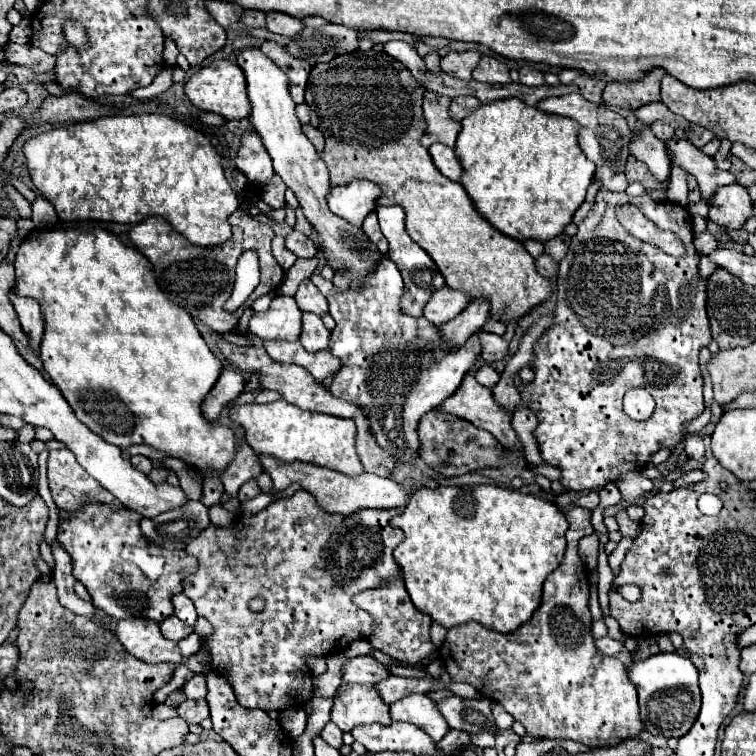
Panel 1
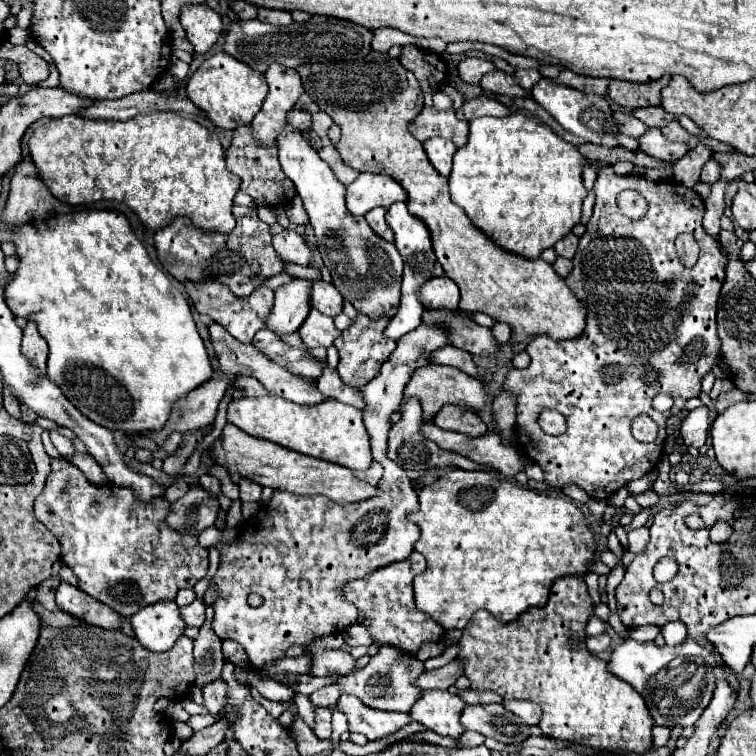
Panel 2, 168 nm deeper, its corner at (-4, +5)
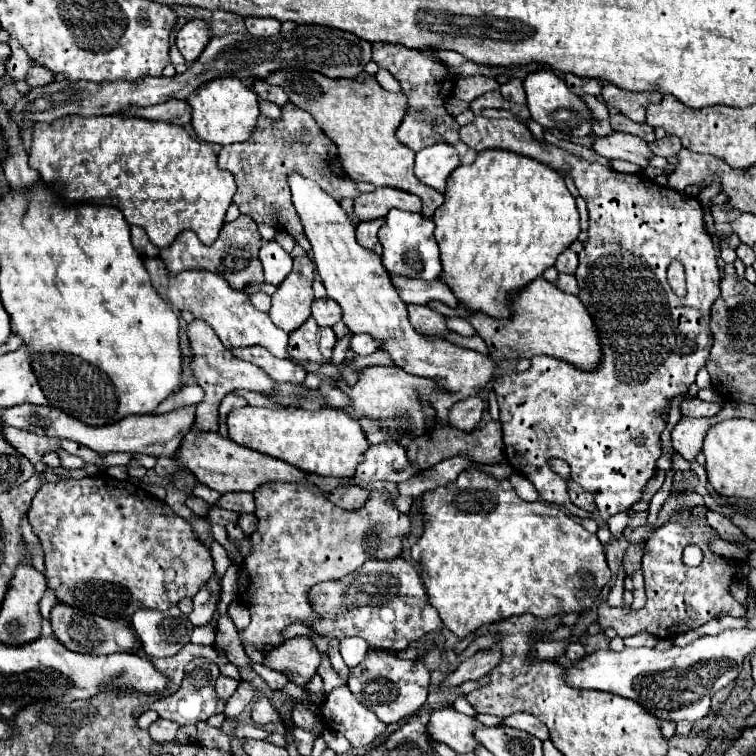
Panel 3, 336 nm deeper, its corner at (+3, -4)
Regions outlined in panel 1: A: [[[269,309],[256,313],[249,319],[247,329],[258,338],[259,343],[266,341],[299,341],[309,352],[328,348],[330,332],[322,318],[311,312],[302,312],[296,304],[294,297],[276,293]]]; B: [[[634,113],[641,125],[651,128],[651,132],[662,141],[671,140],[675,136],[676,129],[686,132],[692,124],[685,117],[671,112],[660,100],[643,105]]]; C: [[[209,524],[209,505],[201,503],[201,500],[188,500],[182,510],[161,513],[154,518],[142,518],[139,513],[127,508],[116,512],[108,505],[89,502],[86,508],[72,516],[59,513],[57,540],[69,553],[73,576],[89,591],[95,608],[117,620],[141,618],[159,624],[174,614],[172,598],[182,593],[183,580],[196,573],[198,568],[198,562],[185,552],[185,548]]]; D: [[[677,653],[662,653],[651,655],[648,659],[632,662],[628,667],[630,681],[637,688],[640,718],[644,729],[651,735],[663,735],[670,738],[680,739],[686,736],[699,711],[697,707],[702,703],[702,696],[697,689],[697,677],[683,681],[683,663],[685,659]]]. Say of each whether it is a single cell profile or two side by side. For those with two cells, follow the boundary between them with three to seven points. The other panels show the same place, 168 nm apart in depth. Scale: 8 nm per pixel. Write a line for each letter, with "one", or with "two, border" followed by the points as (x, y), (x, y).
A: two, border (302, 312), (301, 331), (298, 340)
B: two, border (646, 126), (658, 119), (666, 122), (674, 130)
C: two, border (141, 517), (138, 526), (148, 540), (162, 548), (184, 550)
D: one

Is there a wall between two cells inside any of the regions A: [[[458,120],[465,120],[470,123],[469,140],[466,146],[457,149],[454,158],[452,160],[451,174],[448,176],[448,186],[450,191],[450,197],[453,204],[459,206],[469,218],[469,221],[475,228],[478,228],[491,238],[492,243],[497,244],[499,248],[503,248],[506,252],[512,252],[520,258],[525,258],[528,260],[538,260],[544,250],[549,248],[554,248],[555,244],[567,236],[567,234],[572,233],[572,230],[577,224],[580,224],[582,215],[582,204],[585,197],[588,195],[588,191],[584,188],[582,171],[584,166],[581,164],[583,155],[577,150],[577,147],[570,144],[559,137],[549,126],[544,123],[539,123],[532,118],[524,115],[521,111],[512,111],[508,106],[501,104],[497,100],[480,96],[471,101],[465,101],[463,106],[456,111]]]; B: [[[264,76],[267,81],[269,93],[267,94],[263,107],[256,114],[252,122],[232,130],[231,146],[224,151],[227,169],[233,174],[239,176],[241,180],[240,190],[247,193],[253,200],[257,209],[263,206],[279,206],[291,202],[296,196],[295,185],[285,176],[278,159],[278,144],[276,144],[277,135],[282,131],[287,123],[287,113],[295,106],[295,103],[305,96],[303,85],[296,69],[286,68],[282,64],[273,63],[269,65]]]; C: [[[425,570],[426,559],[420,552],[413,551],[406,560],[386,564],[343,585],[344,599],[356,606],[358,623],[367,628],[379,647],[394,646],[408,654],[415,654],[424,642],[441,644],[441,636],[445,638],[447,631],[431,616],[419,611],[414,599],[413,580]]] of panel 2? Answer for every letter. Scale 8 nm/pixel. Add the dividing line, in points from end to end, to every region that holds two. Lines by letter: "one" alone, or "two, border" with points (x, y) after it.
A: two, border (512, 111), (510, 114), (503, 116), (476, 116), (470, 122)
B: two, border (250, 124), (250, 131), (257, 139), (264, 144), (275, 143)
C: one

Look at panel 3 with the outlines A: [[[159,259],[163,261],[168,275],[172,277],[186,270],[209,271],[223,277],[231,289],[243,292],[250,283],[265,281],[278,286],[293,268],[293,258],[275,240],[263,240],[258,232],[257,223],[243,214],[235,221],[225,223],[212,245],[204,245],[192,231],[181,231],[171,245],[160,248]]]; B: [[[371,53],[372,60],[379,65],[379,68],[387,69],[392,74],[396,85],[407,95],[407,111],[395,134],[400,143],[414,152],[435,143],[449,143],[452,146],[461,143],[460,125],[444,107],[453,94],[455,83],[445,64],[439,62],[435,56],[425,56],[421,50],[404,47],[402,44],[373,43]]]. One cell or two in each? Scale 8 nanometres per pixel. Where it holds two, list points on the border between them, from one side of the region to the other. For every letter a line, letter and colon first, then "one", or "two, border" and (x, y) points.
A: two, border (263, 240), (258, 249), (258, 257), (265, 280)
B: one

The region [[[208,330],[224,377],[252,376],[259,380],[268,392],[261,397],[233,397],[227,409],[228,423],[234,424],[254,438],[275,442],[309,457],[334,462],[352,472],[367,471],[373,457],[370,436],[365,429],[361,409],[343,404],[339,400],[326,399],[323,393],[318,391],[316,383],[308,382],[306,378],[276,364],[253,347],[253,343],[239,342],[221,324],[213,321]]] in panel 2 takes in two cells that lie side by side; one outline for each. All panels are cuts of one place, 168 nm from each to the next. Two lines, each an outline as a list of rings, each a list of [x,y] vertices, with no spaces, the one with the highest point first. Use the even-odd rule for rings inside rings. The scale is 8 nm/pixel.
[[[213,321],[209,324],[208,330],[211,337],[210,340],[215,349],[215,356],[219,360],[219,368],[225,374],[224,377],[252,376],[261,382],[262,386],[267,389],[268,394],[279,396],[302,406],[312,406],[326,400],[323,393],[318,391],[316,383],[308,382],[306,378],[295,375],[295,373],[289,372],[287,368],[276,364],[276,362],[265,357],[257,348],[253,347],[253,343],[239,342],[221,324]]]
[[[273,394],[233,397],[228,404],[226,418],[228,423],[254,438],[275,442],[309,457],[334,462],[352,472],[367,471],[373,461],[370,436],[363,423],[363,411],[339,400],[329,398],[319,404],[302,406]]]

